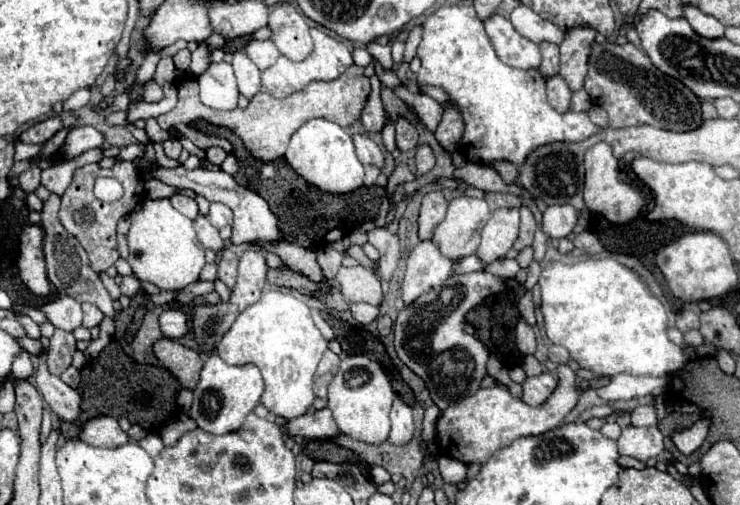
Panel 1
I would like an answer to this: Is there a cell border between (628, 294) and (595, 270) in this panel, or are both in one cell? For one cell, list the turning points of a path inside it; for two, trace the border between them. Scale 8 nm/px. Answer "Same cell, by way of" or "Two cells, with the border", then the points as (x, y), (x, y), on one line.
Same cell, by way of (624, 298)

